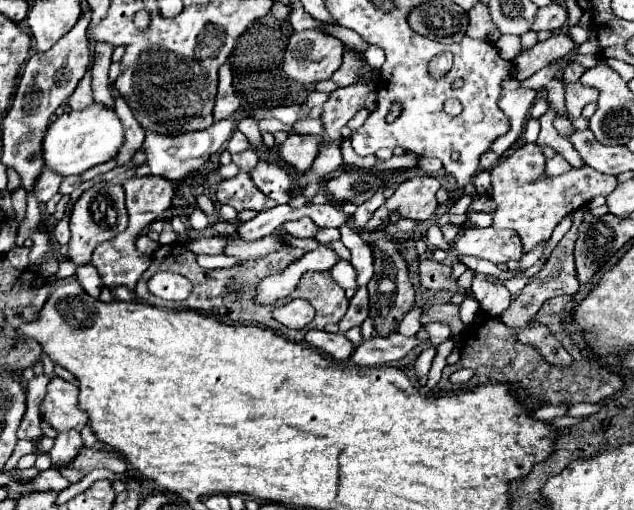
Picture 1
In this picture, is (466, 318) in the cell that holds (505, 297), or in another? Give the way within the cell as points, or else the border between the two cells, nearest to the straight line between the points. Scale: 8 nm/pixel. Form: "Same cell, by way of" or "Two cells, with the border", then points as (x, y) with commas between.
Two cells, with the border (469, 293), (471, 296), (475, 298), (475, 300), (477, 300), (477, 302), (479, 302), (481, 306), (481, 312)

